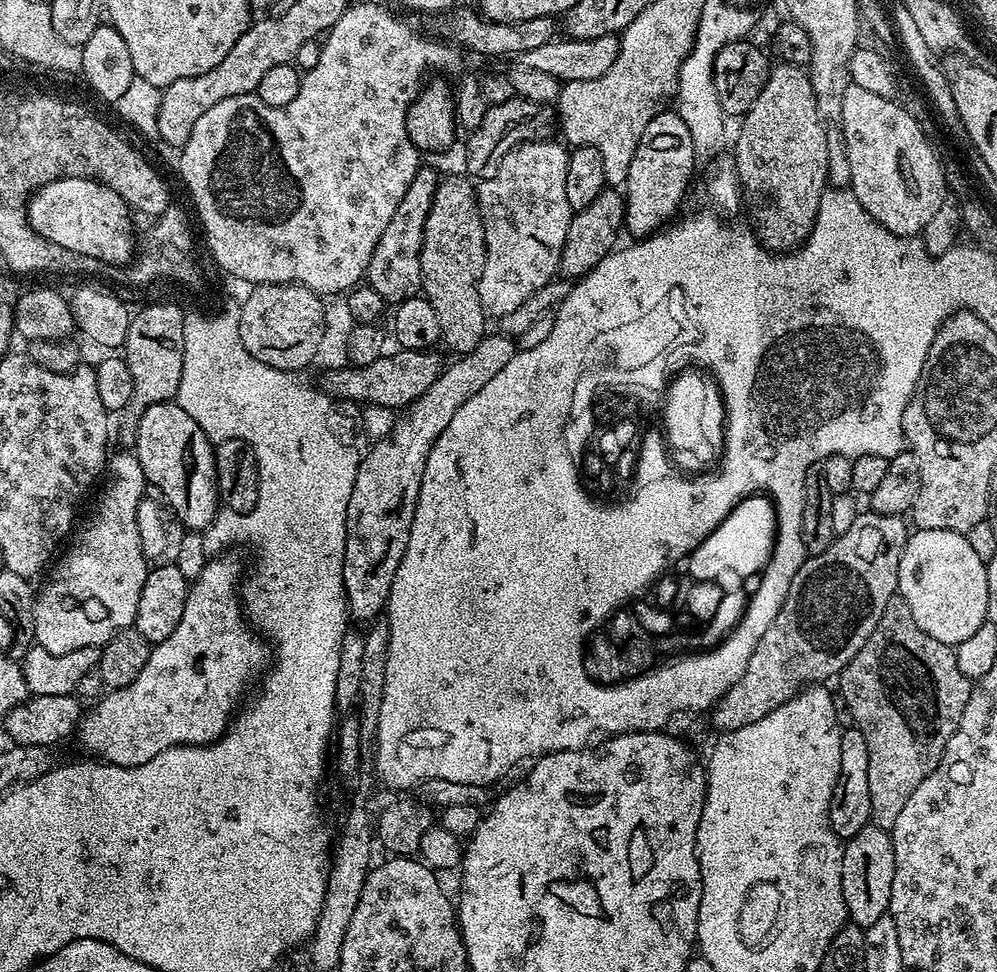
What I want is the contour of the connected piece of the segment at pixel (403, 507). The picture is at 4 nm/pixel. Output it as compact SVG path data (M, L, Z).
M503 334L485 335L484 339L478 342L474 350L464 355L457 355L452 365L445 367L440 376L413 404L408 405L399 413L395 424L385 436L377 439L372 445L373 448L365 454L356 465L356 477L354 478L354 490L348 495L348 513L346 514L346 530L348 537L344 543L344 565L342 566L342 578L344 579L344 593L348 599L348 614L353 621L365 620L371 622L376 616L383 613L388 606L388 595L392 589L394 578L398 574L398 566L406 554L406 546L410 542L410 526L414 522L414 510L418 502L418 494L422 486L422 474L426 470L426 462L430 458L430 450L434 442L450 426L450 418L494 374L498 374L514 358L517 352L517 341L511 336Z

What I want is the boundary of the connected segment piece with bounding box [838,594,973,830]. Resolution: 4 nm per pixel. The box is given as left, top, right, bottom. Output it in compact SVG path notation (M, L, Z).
M897 594L890 598L890 602L886 602L886 610L882 610L882 618L878 622L878 626L874 626L874 634L870 634L870 638L866 638L862 650L858 650L858 654L854 654L852 661L840 671L838 683L840 683L841 696L839 699L842 704L842 699L844 699L844 704L848 707L849 714L852 715L851 723L858 730L862 730L862 734L866 738L866 746L870 750L871 823L875 827L890 830L894 826L894 822L898 822L898 814L902 814L906 802L910 802L910 794L914 794L914 790L918 790L918 786L922 786L922 782L926 782L926 778L930 778L930 774L934 774L934 770L940 765L940 759L946 750L946 742L950 742L950 738L954 738L954 734L958 730L958 722L962 718L962 710L966 710L966 702L970 702L973 681L968 680L966 674L962 674L962 670L958 670L955 647L938 642L938 638L930 638L930 634L926 634L926 630L922 630L922 626L918 626L918 622L914 622L914 618L910 614L910 606L906 606L904 599Z

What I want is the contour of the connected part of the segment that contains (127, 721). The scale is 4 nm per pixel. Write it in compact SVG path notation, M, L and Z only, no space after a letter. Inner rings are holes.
M220 554L209 559L198 578L191 581L186 610L182 610L182 618L174 634L170 634L170 638L161 644L151 645L146 666L142 666L142 674L138 674L130 686L105 691L89 707L92 709L89 712L87 709L81 715L78 729L80 744L86 751L96 755L93 757L105 764L133 768L150 762L150 758L162 754L162 750L170 750L179 744L212 744L228 731L238 705L245 699L244 691L248 683L252 679L255 681L270 664L269 645L250 627L242 607L242 596L238 591L242 580L240 564L228 555Z

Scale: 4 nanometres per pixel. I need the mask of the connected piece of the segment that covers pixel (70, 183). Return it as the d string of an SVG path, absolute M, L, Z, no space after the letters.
M82 178L50 182L38 189L28 202L29 224L39 236L78 254L90 255L104 266L124 266L133 259L132 220L128 212L130 206L114 189L98 180Z

